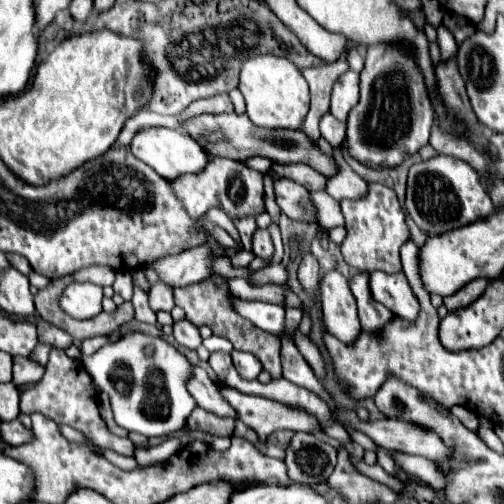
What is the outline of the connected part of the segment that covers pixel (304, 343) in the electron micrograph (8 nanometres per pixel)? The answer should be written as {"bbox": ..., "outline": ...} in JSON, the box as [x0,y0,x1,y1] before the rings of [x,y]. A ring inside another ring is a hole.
{"bbox":[294,330,324,378],"outline":[[[298,330],[294,332],[294,340],[296,340],[296,346],[298,346],[298,350],[302,352],[302,356],[304,356],[304,358],[308,360],[308,364],[312,366],[314,374],[316,374],[318,378],[322,378],[322,376],[324,376],[324,364],[322,364],[322,358],[320,358],[318,348],[310,342],[308,336],[302,336]]]}

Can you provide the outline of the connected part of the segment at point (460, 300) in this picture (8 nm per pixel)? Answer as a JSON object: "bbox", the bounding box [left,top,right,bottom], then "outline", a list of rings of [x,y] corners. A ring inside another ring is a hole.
{"bbox":[444,278,490,312],"outline":[[[478,278],[478,280],[472,280],[468,282],[462,290],[458,290],[456,294],[444,298],[444,306],[448,308],[448,312],[454,312],[454,310],[460,310],[460,308],[466,308],[468,304],[476,302],[482,294],[484,294],[484,288],[490,284],[490,280],[486,278]]]}

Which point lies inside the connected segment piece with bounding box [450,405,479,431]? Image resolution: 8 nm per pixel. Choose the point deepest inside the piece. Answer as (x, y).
(469, 419)

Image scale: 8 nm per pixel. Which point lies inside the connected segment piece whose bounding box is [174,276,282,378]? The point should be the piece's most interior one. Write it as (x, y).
(210, 302)

